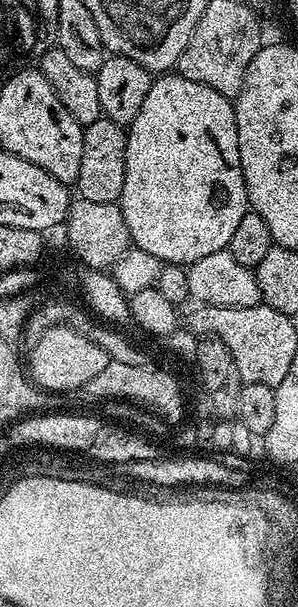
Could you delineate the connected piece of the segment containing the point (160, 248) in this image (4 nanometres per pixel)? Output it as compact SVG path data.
M167 73L156 78L151 84L149 93L145 93L145 105L141 105L141 113L126 128L127 148L125 149L125 185L121 189L119 208L125 217L125 225L131 234L132 244L160 259L161 263L177 263L190 265L201 261L201 257L209 257L209 253L226 251L230 248L233 232L237 225L241 225L241 217L245 217L249 210L245 177L241 173L241 157L237 145L237 121L235 120L235 105L217 89L209 89L209 85L201 85L197 81L189 81L184 75Z

